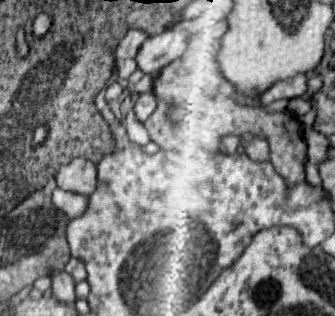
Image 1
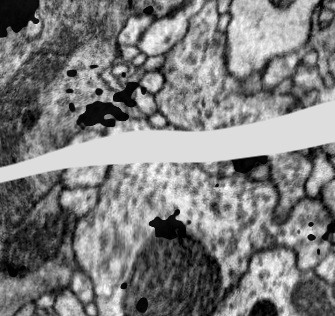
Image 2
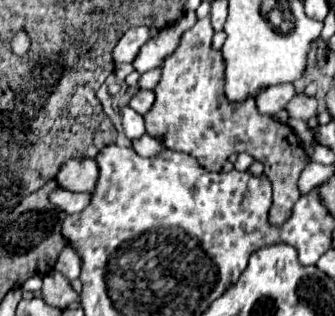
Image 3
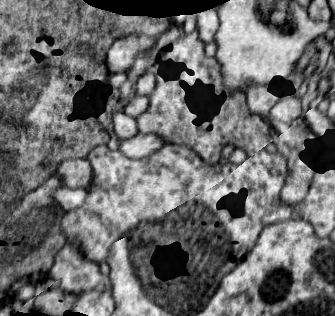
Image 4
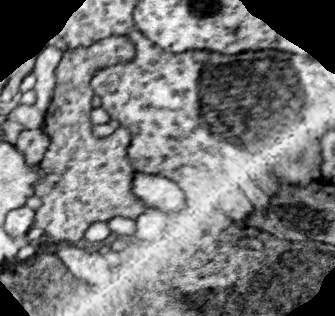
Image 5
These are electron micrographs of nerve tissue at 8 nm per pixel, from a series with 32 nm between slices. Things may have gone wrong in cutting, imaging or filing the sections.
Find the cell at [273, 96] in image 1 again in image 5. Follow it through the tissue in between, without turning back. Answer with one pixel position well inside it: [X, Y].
[33, 143]

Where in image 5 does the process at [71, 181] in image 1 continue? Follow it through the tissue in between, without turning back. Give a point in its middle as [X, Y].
[236, 204]

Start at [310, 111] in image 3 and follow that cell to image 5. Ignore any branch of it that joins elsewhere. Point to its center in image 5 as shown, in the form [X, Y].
[27, 115]

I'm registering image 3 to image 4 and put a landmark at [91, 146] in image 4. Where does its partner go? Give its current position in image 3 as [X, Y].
[101, 143]

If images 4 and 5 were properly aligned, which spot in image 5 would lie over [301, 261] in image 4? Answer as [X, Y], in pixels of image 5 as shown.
[171, 0]

